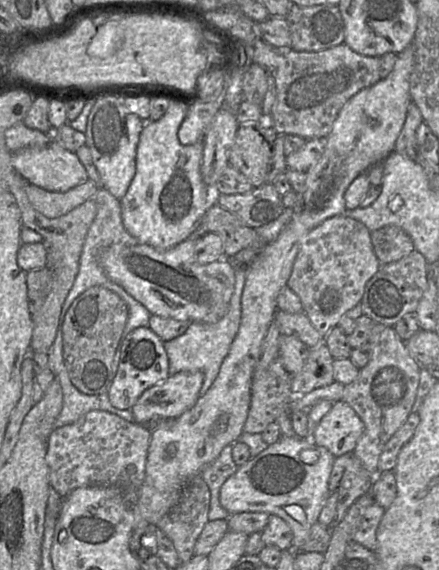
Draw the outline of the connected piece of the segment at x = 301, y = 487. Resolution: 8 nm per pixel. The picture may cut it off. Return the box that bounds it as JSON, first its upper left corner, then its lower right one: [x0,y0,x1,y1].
[220,436,335,548]

